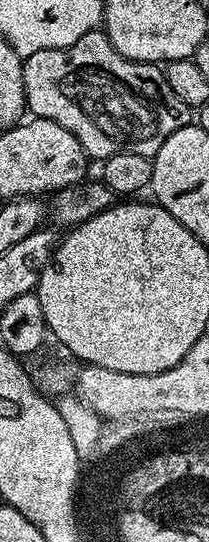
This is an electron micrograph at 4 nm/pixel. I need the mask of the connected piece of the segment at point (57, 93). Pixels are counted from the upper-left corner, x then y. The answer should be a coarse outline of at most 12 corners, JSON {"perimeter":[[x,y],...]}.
{"perimeter":[[102,29],[23,59],[27,110],[91,160],[154,159],[192,107]]}

